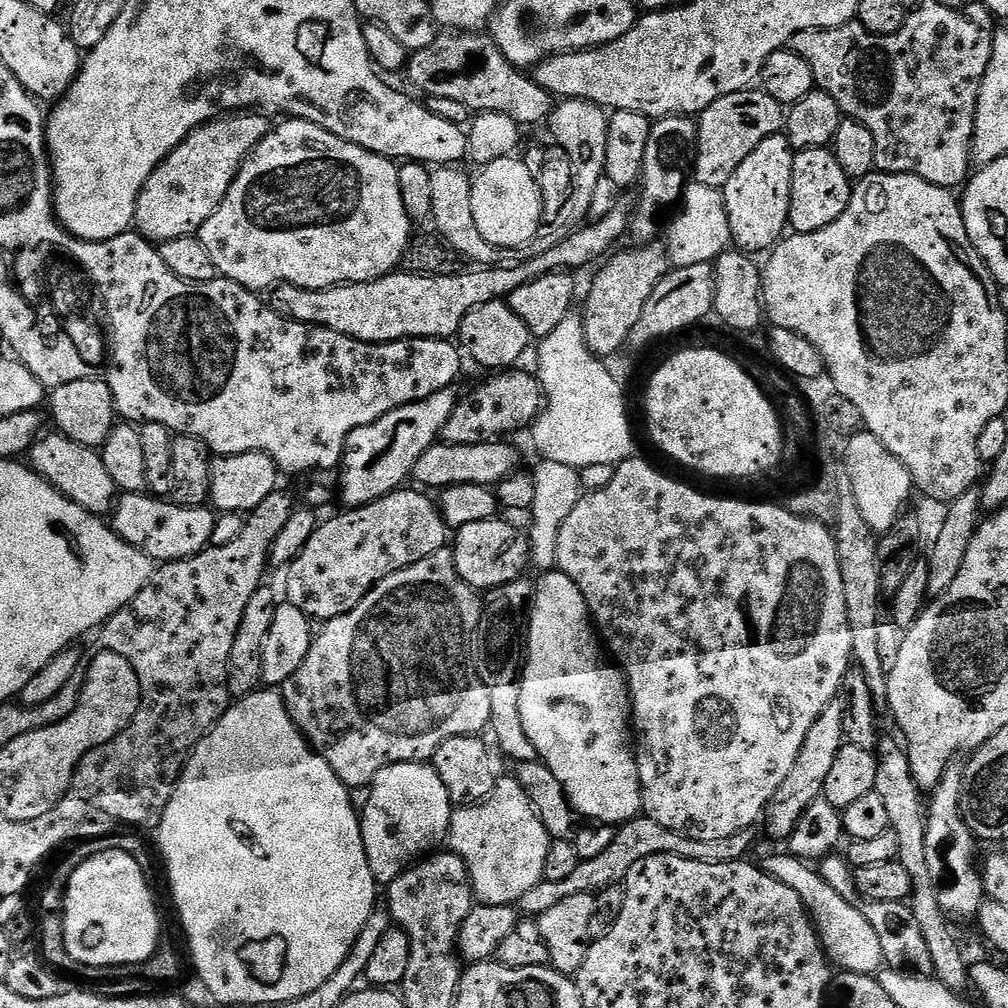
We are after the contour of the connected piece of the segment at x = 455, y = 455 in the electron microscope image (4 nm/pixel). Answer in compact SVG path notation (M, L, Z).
M443 442L434 443L430 446L430 450L426 450L426 454L422 454L422 458L418 458L412 476L414 480L417 480L417 482L415 481L417 485L428 490L433 490L432 488L443 490L462 486L463 483L487 486L501 484L505 478L521 467L519 454L510 445L504 443L508 442L475 444L474 446L445 444Z

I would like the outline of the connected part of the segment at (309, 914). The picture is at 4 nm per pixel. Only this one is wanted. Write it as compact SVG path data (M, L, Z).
M257 690L251 696L237 699L225 712L216 727L193 750L188 765L180 775L174 794L160 819L160 852L168 867L168 880L172 883L172 896L188 935L188 948L192 951L192 964L204 983L204 988L220 1004L272 1004L290 1002L318 990L350 954L350 946L362 934L366 918L377 911L378 885L370 874L370 862L366 862L366 846L360 833L360 816L352 804L352 793L330 770L326 761L313 752L312 745L296 729L295 722L284 705L284 697L276 690Z

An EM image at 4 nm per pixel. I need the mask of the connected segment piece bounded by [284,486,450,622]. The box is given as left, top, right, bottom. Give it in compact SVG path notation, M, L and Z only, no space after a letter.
M405 486L397 488L396 491L386 494L382 498L378 498L374 502L370 502L361 508L349 508L341 511L341 516L332 516L328 521L321 523L314 530L314 534L310 538L310 542L306 542L306 546L302 550L302 554L298 554L298 558L294 558L292 563L286 569L288 581L285 582L284 588L288 591L286 596L287 603L298 606L298 610L302 610L305 614L316 622L327 622L338 618L342 614L346 614L350 610L354 610L354 606L358 606L358 602L362 602L362 598L366 598L366 594L370 594L372 588L383 582L390 574L394 574L398 570L406 570L410 566L414 566L414 562L422 562L422 558L430 558L430 554L434 554L438 550L442 550L450 540L450 529L444 516L440 510L440 505L435 499L431 500L429 493L424 490L417 490L415 487Z

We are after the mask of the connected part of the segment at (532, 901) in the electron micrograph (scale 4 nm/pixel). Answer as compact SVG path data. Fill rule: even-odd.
M643 814L628 820L625 824L619 825L612 833L610 846L602 850L602 854L597 854L595 858L582 860L578 870L573 870L568 877L559 882L546 882L541 880L538 886L534 886L526 894L522 894L518 905L519 911L528 918L538 918L546 914L553 906L558 906L558 902L566 898L574 898L574 894L586 894L601 892L603 888L609 888L615 884L620 884L626 878L630 866L634 862L642 862L642 858L650 858L658 854L670 854L671 856L681 856L690 858L694 862L734 862L743 860L749 854L752 843L755 842L755 831L752 828L738 830L738 834L730 834L730 838L718 838L718 842L698 842L698 838L683 836L681 832L666 830L666 826L658 826L649 816Z

